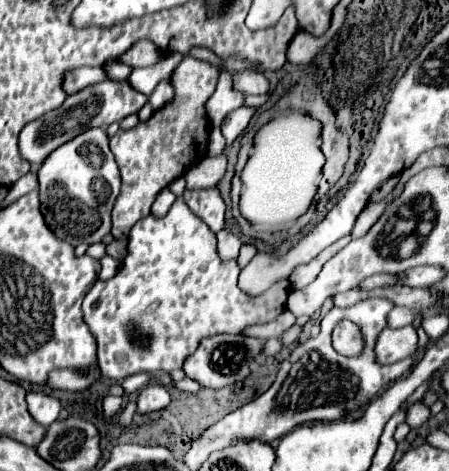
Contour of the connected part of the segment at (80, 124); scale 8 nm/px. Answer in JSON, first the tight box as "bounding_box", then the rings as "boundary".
{"bounding_box":[20,80,147,164],"boundary":[[[104,80],[98,84],[92,84],[76,94],[70,94],[64,104],[58,110],[52,110],[34,122],[28,122],[24,130],[20,132],[20,156],[28,160],[30,164],[42,164],[50,152],[54,152],[58,146],[64,142],[76,138],[80,132],[88,128],[108,128],[112,122],[120,122],[122,118],[136,114],[147,102],[147,98],[142,92],[136,92],[128,86],[128,82],[114,82],[114,80]]]}

